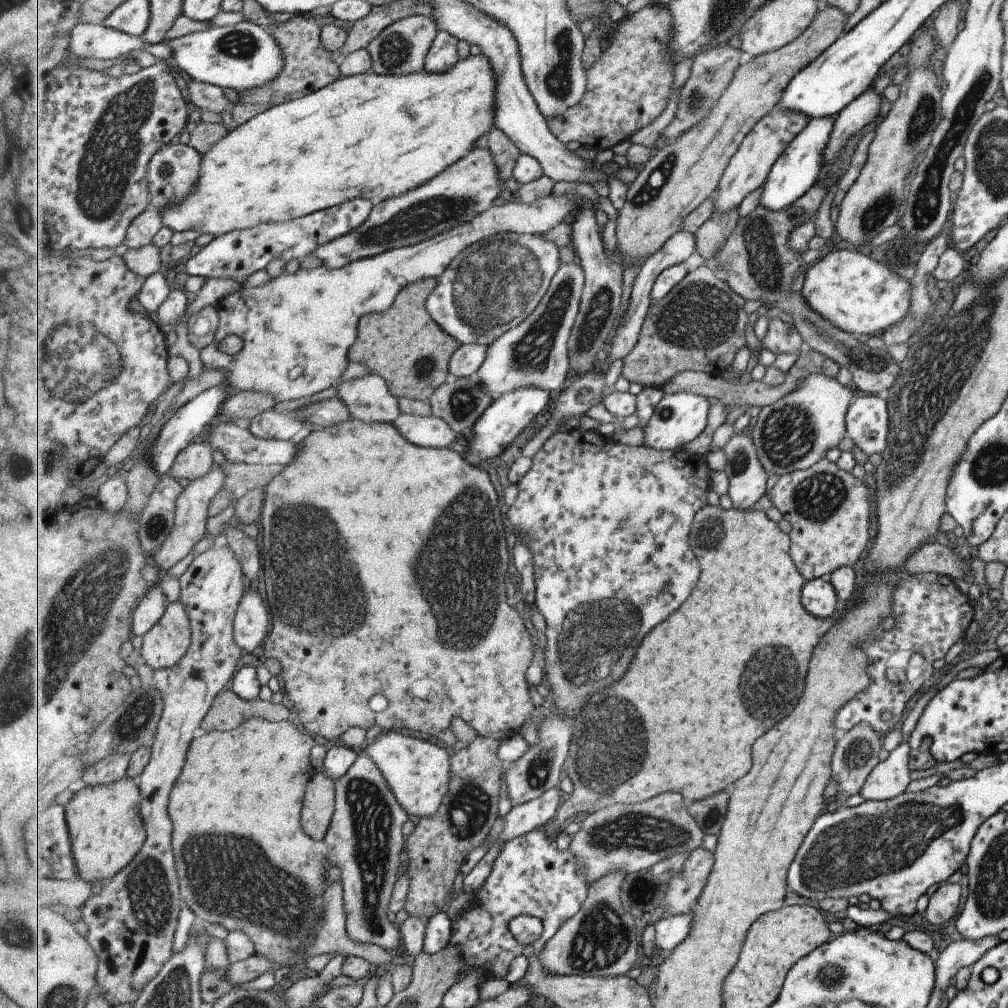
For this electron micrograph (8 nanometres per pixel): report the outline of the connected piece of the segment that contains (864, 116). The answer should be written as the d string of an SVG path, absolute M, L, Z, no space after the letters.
M871 85L833 117L833 128L823 151L823 164L827 164L853 134L859 133L864 128L873 127L877 123L881 98L882 94L877 93Z

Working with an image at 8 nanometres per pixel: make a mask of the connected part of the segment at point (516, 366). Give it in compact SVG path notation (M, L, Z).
M562 264L539 306L522 323L511 327L488 346L488 353L477 374L482 388L493 400L515 390L533 387L562 392L571 379L569 339L580 311L586 274L581 264Z

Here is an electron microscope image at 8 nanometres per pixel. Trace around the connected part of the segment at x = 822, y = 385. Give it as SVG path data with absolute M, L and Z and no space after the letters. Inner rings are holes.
M817 373L810 374L783 398L762 407L756 425L750 430L758 448L759 458L771 475L783 476L796 470L806 469L825 456L829 448L836 447L845 437L845 414L851 400L858 393L853 386L839 384L835 377Z

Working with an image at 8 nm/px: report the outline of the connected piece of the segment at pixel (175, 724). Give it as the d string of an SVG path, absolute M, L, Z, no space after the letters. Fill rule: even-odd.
M229 546L209 547L198 555L180 576L180 598L188 608L192 630L190 650L175 666L156 670L153 684L163 697L162 719L152 744L152 757L137 783L143 797L142 817L146 823L147 840L133 862L130 862L111 882L105 882L102 891L91 897L81 908L83 921L88 925L87 940L100 958L98 984L104 995L114 1004L135 1004L145 986L162 971L163 965L172 957L173 940L181 908L186 905L182 896L178 868L174 855L174 822L170 817L170 794L178 784L188 750L194 738L201 732L202 722L211 710L219 693L227 690L236 675L237 664L245 652L234 639L234 618L243 593L245 574L237 554Z

